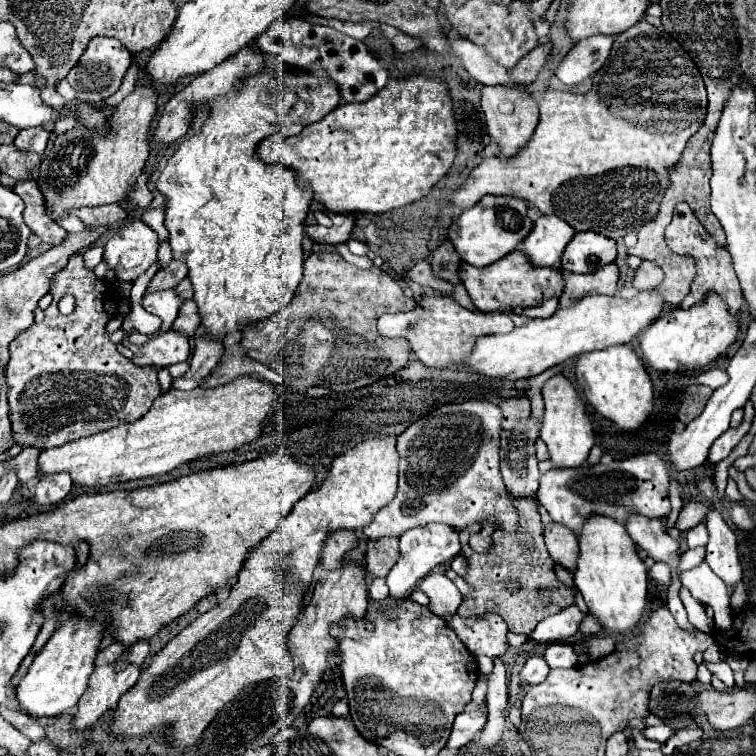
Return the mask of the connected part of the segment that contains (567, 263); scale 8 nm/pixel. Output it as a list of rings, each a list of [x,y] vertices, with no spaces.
[[[578,232],[562,254],[562,268],[576,274],[588,274],[614,262],[614,258],[616,242],[612,238],[604,238],[596,232]]]

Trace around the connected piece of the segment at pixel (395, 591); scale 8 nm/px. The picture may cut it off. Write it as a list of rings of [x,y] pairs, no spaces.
[[[426,524],[426,526],[418,526],[418,528],[412,528],[408,532],[404,532],[400,536],[400,560],[390,570],[390,574],[386,576],[386,582],[388,582],[388,588],[390,588],[390,598],[382,606],[384,612],[388,612],[388,616],[394,616],[396,602],[402,600],[404,596],[408,596],[412,586],[416,588],[418,582],[424,576],[428,576],[440,564],[448,562],[458,552],[460,552],[460,542],[458,542],[458,530],[454,526],[448,526],[448,524]]]

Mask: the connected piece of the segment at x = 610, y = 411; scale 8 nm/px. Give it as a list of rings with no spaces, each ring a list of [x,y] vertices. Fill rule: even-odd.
[[[612,346],[598,352],[582,354],[576,362],[576,380],[586,400],[622,430],[640,428],[654,410],[654,390],[646,366],[628,346]]]

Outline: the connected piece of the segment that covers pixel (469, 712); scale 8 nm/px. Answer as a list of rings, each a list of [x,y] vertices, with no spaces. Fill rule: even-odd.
[[[474,700],[468,702],[464,706],[464,710],[456,716],[454,720],[454,728],[452,728],[452,734],[450,734],[450,740],[448,740],[448,748],[452,750],[458,750],[458,748],[464,748],[486,724],[486,716],[488,716],[488,710],[486,710],[486,704],[476,704]]]

